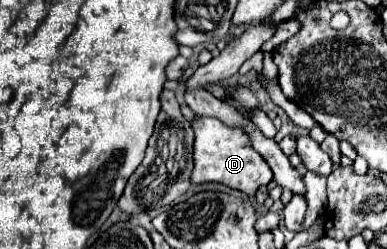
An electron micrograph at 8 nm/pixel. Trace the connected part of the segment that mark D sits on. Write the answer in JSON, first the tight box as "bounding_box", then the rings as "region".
{"bounding_box":[193,117,273,195],"region":[[[195,117],[193,121],[195,131],[195,169],[193,169],[193,183],[205,183],[205,181],[217,181],[231,189],[239,189],[247,195],[255,195],[261,185],[267,185],[273,179],[273,173],[269,165],[255,153],[247,141],[247,135],[241,129],[231,129],[223,125],[217,119],[211,117]]]}

